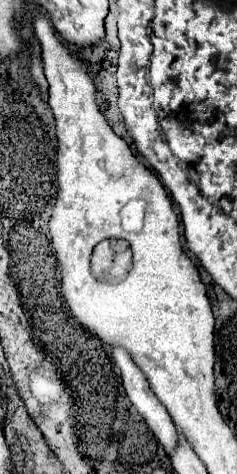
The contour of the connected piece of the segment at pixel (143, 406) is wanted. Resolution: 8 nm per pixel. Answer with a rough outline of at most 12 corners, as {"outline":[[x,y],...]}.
{"outline":[[113,348],[123,386],[167,456],[177,428],[123,348]]}

